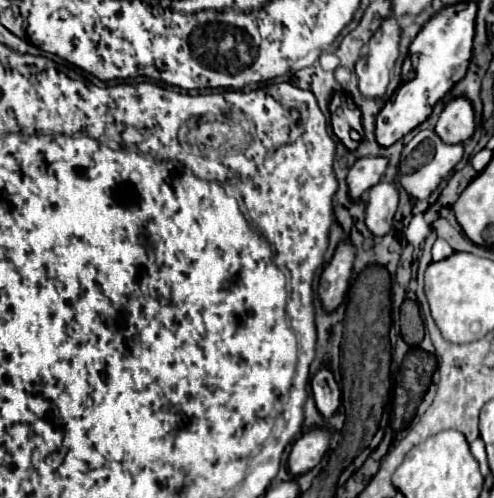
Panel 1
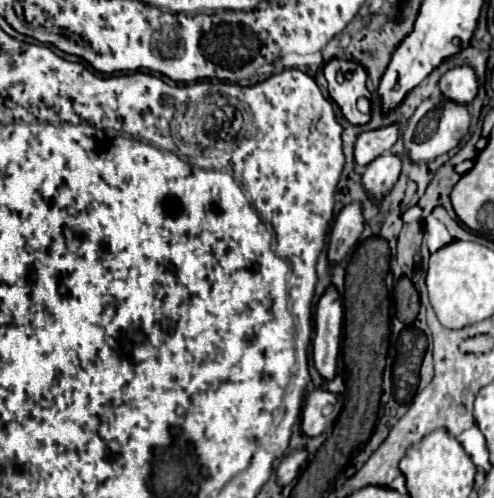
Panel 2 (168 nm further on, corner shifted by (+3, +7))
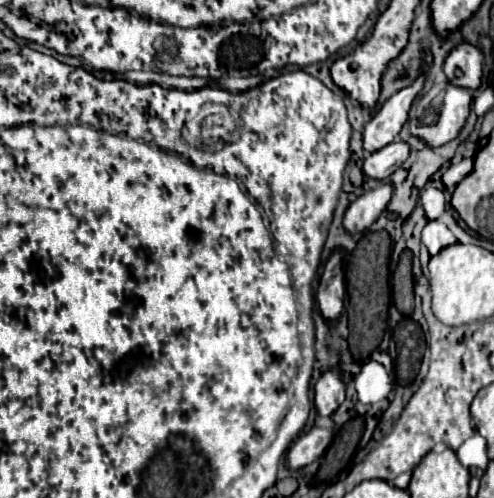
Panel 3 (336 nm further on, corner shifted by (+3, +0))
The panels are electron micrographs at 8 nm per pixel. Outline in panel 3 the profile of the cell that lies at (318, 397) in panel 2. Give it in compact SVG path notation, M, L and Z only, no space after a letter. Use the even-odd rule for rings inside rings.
M330 369L320 375L320 379L314 385L314 403L318 415L330 417L338 409L338 405L344 401L344 387L346 385L338 369Z

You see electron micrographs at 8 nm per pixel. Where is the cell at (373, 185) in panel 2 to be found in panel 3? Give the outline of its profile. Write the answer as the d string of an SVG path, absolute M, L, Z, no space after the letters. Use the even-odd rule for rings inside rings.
M392 141L388 143L388 147L368 153L362 169L372 179L388 179L408 159L408 153L410 153L408 143Z

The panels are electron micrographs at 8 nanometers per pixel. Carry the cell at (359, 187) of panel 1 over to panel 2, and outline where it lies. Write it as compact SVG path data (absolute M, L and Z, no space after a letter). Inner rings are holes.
M398 126L362 132L354 146L354 162L358 166L368 166L376 156L388 152L396 144L396 140L398 140Z

